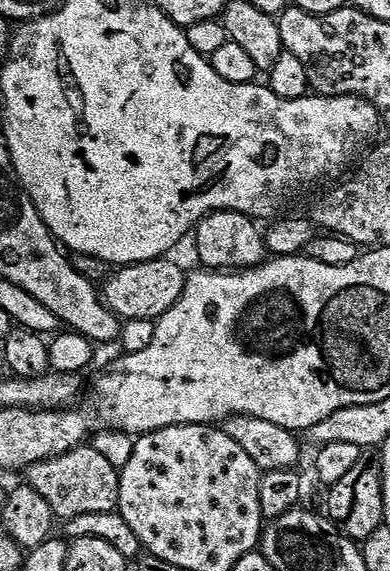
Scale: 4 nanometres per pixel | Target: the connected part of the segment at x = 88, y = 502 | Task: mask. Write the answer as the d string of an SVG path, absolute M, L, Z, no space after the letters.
M81 445L64 455L31 464L26 471L26 483L49 503L53 516L72 519L75 515L84 516L87 511L111 511L117 506L117 472L92 445Z

